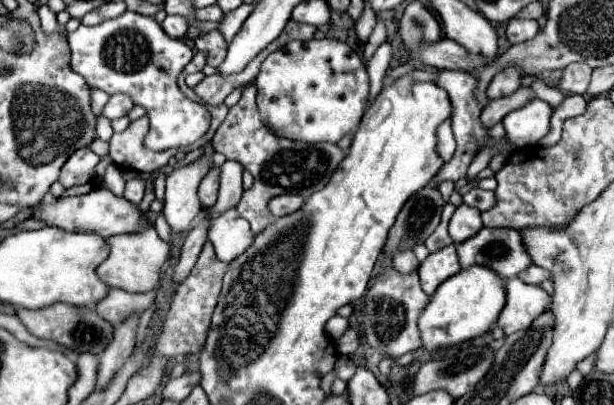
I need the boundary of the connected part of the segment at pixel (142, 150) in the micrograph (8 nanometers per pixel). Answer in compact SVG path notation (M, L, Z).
M141 117L133 121L123 133L115 133L109 141L109 153L115 165L129 167L135 171L153 173L159 167L165 167L169 157L177 153L177 149L165 149L165 151L151 151L145 147L145 135L149 131L147 117Z

